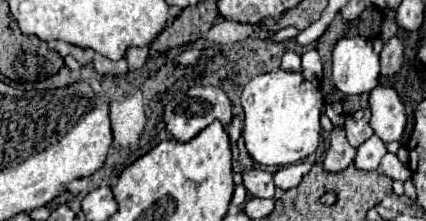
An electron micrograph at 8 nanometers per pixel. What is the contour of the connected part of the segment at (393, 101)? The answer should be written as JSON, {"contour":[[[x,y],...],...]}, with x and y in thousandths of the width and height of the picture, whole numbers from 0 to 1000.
{"contour":[[[883,389],[864,425],[864,480],[869,480],[869,579],[878,606],[901,643],[939,633],[948,570],[953,570],[953,516],[948,471],[925,398]]]}

